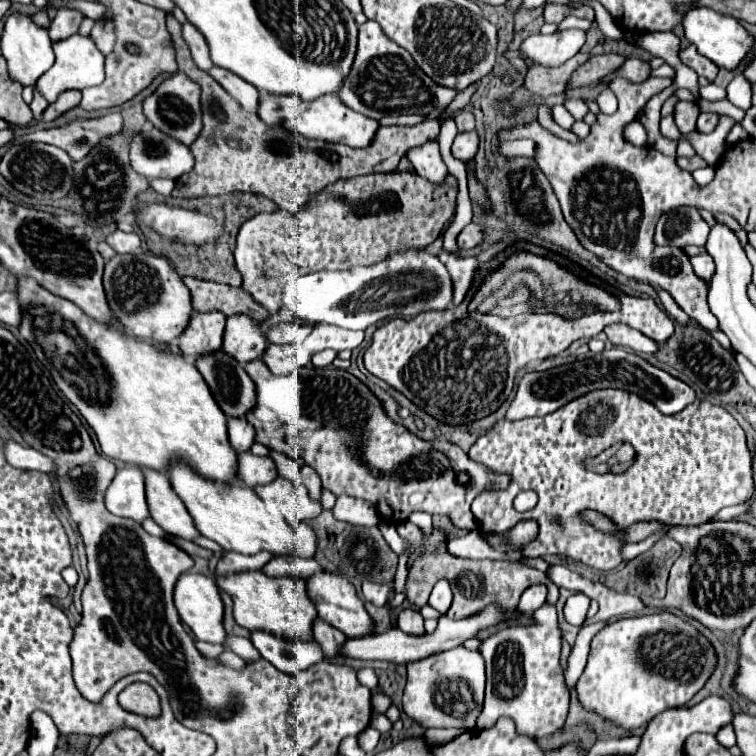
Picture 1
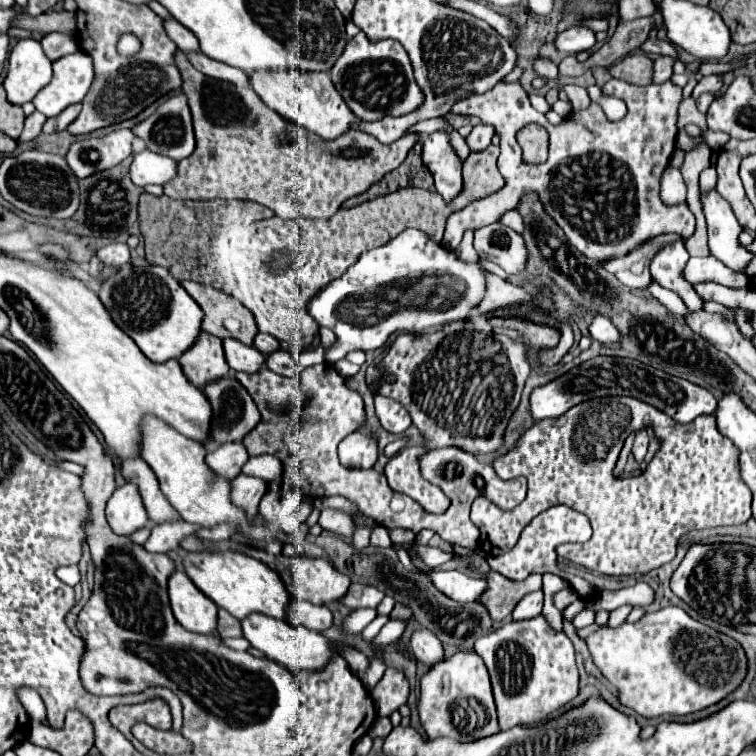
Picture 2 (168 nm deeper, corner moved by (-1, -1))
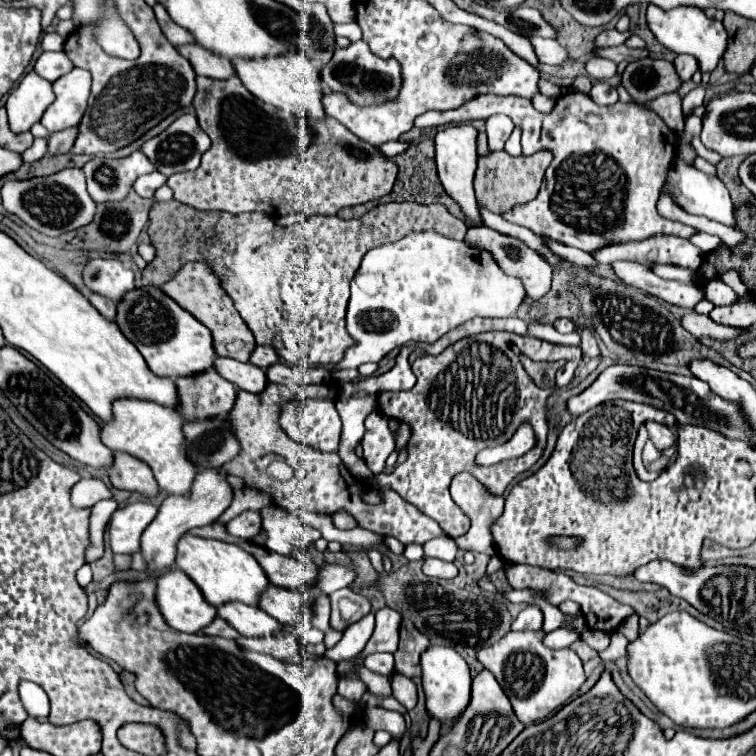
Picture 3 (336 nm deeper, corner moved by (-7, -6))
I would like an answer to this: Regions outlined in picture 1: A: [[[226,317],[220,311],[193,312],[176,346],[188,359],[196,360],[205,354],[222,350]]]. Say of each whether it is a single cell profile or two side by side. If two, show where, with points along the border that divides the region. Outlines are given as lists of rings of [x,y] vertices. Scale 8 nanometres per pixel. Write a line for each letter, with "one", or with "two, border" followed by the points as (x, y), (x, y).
A: one

